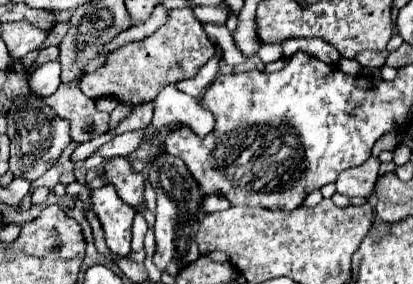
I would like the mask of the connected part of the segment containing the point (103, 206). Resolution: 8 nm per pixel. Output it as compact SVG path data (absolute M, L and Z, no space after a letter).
M113 184L93 190L91 202L101 220L109 250L117 256L127 256L131 252L131 224L135 210L123 204Z

